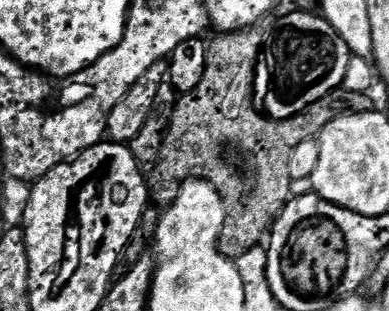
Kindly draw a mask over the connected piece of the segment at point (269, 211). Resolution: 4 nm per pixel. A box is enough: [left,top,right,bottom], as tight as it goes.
[147,25,359,260]

